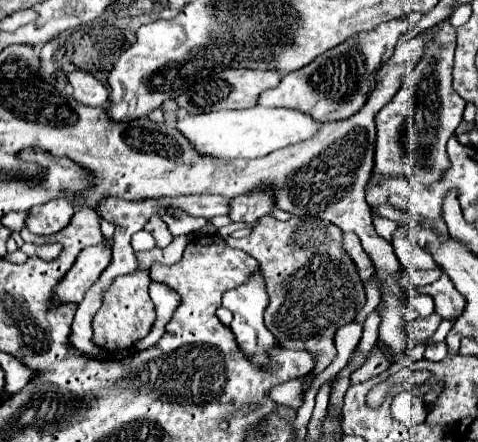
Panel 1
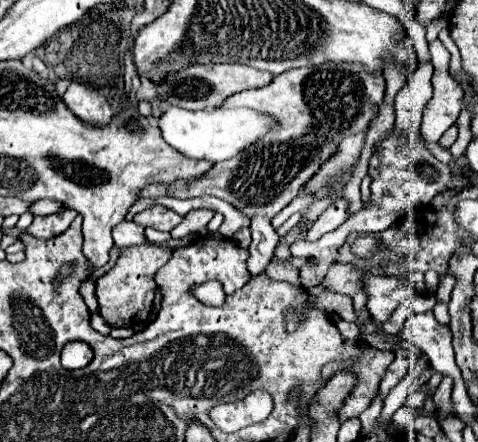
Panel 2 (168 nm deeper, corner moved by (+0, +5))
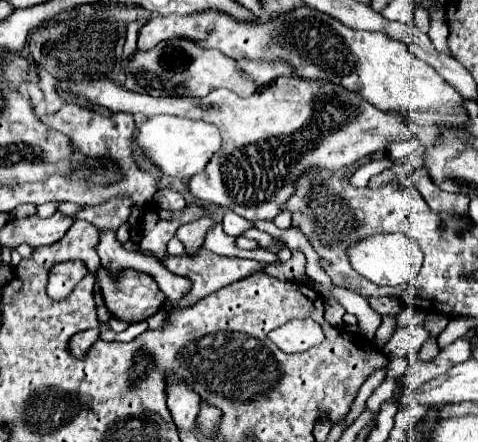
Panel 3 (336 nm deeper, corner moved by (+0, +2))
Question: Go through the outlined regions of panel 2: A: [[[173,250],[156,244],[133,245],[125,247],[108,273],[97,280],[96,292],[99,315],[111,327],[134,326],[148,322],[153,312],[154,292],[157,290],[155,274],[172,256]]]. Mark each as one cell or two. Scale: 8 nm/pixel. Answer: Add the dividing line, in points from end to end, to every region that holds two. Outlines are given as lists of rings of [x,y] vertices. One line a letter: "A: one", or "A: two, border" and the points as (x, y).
A: one

